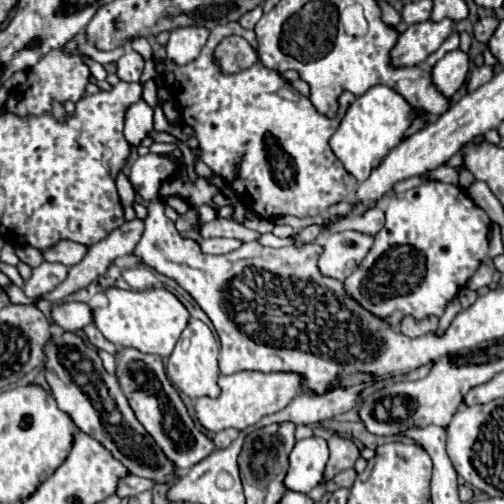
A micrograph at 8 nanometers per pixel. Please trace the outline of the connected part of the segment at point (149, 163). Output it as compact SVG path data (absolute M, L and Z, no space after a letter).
M148 153L144 157L138 157L132 163L128 179L134 191L144 201L152 201L152 199L158 199L158 187L162 185L164 179L168 179L174 173L174 169L176 169L176 163L172 163L170 159Z

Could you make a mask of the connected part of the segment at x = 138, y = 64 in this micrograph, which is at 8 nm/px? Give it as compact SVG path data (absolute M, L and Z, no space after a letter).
M126 49L126 53L118 59L116 65L118 65L116 75L122 81L140 81L144 71L144 59L140 53L136 53L134 49Z

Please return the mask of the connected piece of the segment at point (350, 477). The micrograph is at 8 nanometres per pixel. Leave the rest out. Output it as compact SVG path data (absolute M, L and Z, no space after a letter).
M346 469L346 471L338 473L338 475L328 483L328 489L330 489L330 491L336 491L336 489L340 489L340 487L350 489L354 481L356 481L356 471L354 471L354 469Z

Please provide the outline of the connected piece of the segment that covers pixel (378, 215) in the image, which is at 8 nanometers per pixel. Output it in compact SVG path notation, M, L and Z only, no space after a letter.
M376 207L376 209L368 209L368 213L364 213L364 217L348 217L348 221L336 221L336 225L328 225L326 231L360 231L366 235L376 235L380 229L384 227L384 213Z

